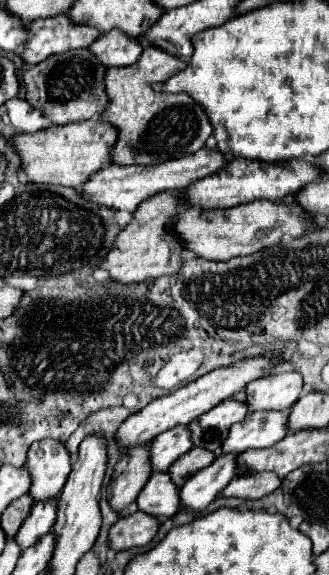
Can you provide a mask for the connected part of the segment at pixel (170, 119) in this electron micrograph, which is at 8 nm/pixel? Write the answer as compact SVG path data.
M145 46L141 58L133 66L115 66L107 70L107 96L111 98L103 118L119 128L119 140L111 160L119 164L159 164L183 154L195 154L213 134L207 112L189 94L161 94L153 90L153 82L163 82L181 72L187 64L169 52Z

